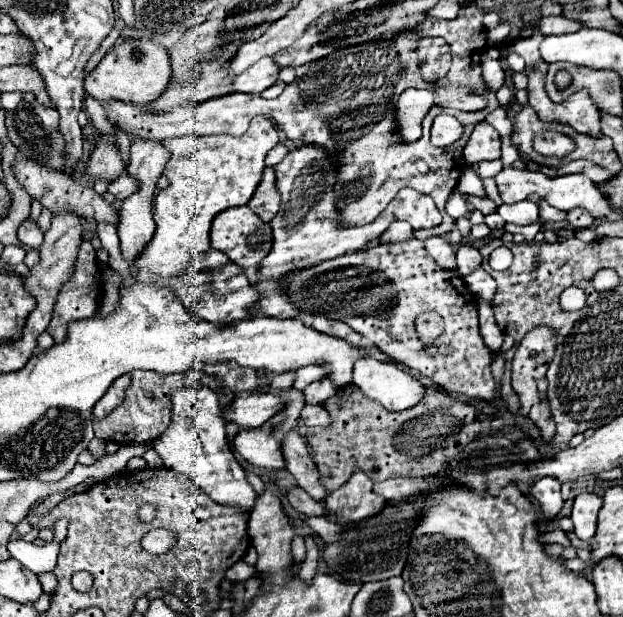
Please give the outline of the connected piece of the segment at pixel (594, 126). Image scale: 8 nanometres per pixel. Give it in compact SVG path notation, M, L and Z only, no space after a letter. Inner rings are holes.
M535 28L533 36L531 38L517 38L509 44L509 50L517 52L519 56L527 58L529 64L525 68L525 74L529 78L529 86L527 86L527 92L529 92L529 104L531 108L539 114L539 118L543 122L561 122L561 124L569 124L571 128L575 128L575 132L579 134L587 134L587 136L593 136L593 138L601 138L601 114L599 110L595 110L595 104L591 102L591 98L587 98L587 90L581 90L579 94L573 94L573 98L567 98L567 102L561 102L561 104L555 104L549 100L547 92L545 92L545 74L547 74L547 62L541 60L541 54L539 54L539 42L543 40L545 36L539 32L539 28Z

